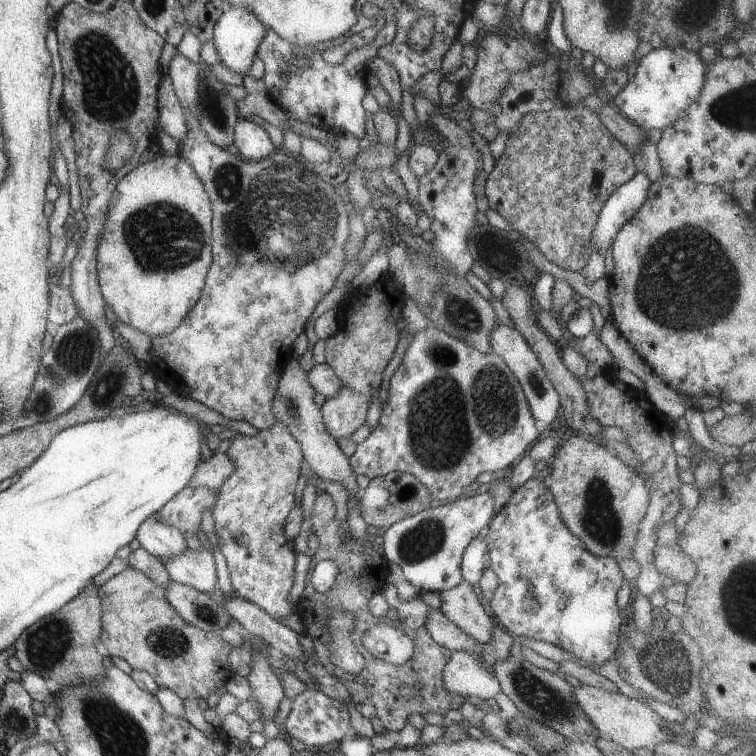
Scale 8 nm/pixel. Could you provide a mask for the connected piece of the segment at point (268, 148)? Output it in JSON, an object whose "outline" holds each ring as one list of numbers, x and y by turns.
{"outline":[[239,117,234,125,233,144,241,160,257,162,276,151,262,126]]}

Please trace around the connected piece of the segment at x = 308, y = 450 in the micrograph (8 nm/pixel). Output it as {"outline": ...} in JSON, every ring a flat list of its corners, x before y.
{"outline":[[295,358,289,360,289,364,285,366,282,372,271,404,274,418,279,418,281,424,297,440,303,460,307,462,311,471,318,478,339,483,347,493,347,500,353,498,361,504,364,490,359,488,348,458,341,453,336,441,327,434,323,424,321,424,319,406,313,402,314,391,309,386,307,373,301,370,300,363]]}

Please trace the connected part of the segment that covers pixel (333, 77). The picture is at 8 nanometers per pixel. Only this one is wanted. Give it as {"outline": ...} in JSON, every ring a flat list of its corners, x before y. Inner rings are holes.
{"outline":[[266,29,256,51,256,57,263,62,265,68,265,78,262,82,272,100,281,109,288,111,291,118,308,126,323,128,325,132,338,136,347,132,359,141,366,134,365,111,361,106,367,88,365,62,369,58,376,57,376,49,369,44,364,45,351,50,340,64,328,65,323,62,321,54,331,46,335,47,335,44,321,42,315,46,294,46,291,42,280,38,273,30],[295,52,307,56,311,64,307,72,302,71,292,82,288,82,281,74,277,75,277,72,281,72,283,62,289,60]]}

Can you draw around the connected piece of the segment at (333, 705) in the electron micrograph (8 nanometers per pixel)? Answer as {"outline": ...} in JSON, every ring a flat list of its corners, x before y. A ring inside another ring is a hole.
{"outline":[[306,689,292,699,291,710,284,722,285,730,291,739,300,740,312,750,321,748,324,744,339,741,349,730,349,714,346,706,331,700,322,694,322,690]]}

